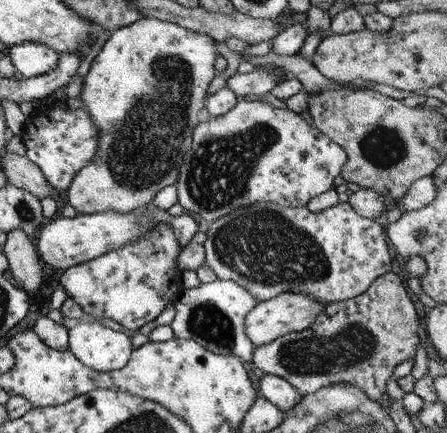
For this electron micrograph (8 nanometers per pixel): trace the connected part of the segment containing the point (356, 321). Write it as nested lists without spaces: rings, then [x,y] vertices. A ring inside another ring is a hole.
[[[388,272],[373,280],[362,294],[342,302],[327,304],[306,330],[288,333],[272,342],[254,346],[251,363],[264,374],[280,376],[301,396],[331,384],[346,382],[357,385],[370,400],[381,401],[385,398],[384,386],[393,369],[403,361],[412,360],[416,356],[419,340],[416,335],[418,321],[414,310],[402,282],[396,274]]]

